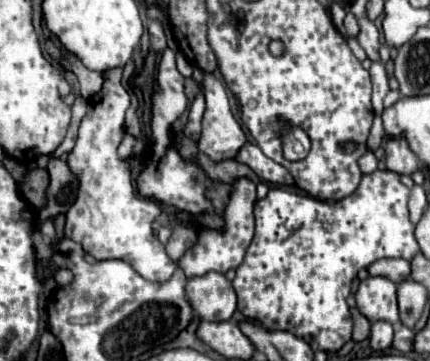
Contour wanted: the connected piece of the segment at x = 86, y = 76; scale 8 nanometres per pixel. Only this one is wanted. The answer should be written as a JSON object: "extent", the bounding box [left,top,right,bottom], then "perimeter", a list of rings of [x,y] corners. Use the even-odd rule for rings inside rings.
{"extent":[61,51,103,97],"perimeter":[[[65,51],[65,61],[61,63],[67,63],[67,67],[77,75],[79,79],[79,85],[81,85],[81,97],[91,97],[95,95],[101,85],[103,85],[103,73],[97,73],[97,71],[89,71],[75,55],[71,55],[69,51]]]}

